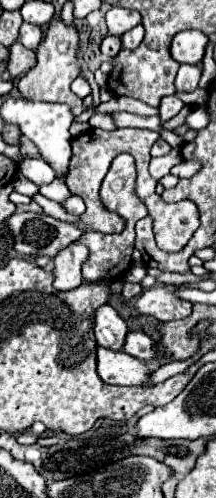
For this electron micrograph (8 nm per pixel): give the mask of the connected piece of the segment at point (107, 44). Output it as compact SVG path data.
M116 35L104 37L104 39L102 39L102 45L100 45L100 49L102 49L102 53L104 53L106 57L114 57L114 55L120 51L120 47L122 47L122 41L120 41L120 37L116 37Z

